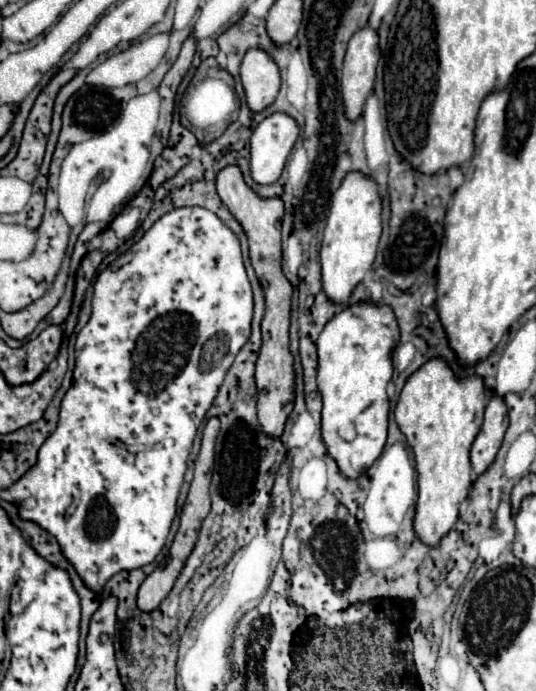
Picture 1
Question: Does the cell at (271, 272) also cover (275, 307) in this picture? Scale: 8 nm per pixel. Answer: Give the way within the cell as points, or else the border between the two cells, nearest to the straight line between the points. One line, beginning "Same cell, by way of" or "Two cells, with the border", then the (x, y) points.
Same cell, by way of (279, 290)

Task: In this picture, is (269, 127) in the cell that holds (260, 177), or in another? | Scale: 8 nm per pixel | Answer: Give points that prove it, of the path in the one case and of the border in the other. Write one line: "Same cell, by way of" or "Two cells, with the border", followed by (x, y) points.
Same cell, by way of (268, 152)

